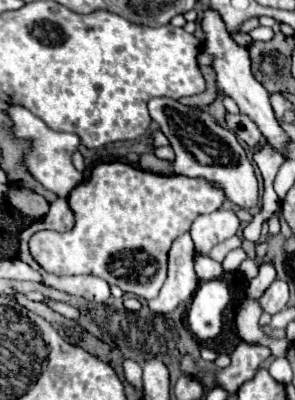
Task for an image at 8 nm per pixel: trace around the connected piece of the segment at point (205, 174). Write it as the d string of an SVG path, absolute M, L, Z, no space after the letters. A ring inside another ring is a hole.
M152 98L148 102L148 110L154 122L158 122L160 130L168 136L170 146L174 148L174 172L184 176L200 176L208 182L216 182L224 188L226 198L232 200L236 206L250 210L260 202L258 196L258 182L254 176L254 168L246 158L244 148L238 144L234 132L220 128L210 114L202 112L200 108L190 108L180 104L172 98Z

